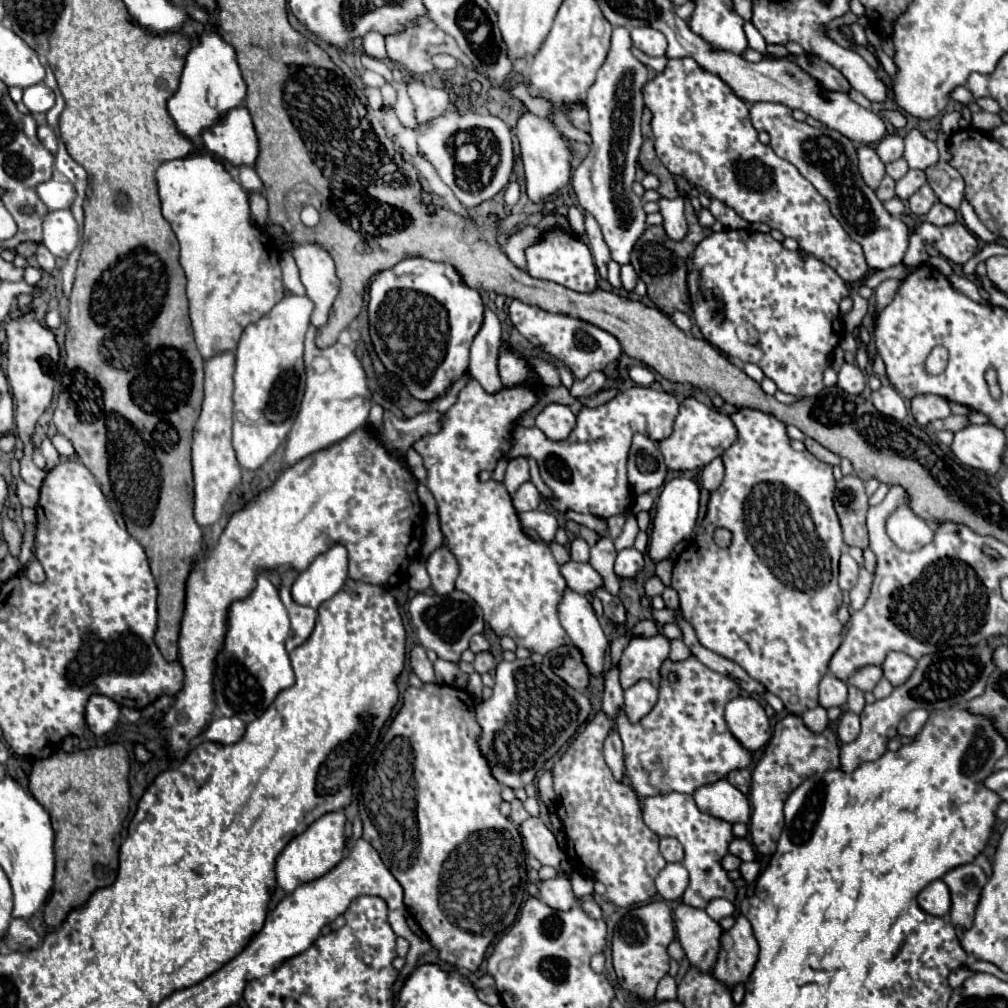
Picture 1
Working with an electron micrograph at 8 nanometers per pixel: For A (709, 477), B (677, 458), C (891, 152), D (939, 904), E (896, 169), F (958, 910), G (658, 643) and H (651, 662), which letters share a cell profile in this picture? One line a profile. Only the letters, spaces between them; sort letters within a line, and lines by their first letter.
A
B
C
D
E
F
G H

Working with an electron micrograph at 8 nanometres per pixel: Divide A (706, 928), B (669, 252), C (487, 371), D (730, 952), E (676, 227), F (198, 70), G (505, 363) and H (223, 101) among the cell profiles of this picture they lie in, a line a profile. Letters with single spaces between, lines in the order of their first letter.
A
B
C
D
E
F H
G

